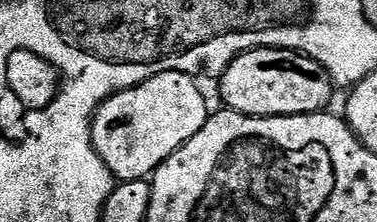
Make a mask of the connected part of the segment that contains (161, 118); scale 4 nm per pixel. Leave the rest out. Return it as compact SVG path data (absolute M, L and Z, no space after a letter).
M161 73L144 83L113 93L94 113L90 134L100 159L118 181L149 178L200 127L208 116L206 101L189 73Z

